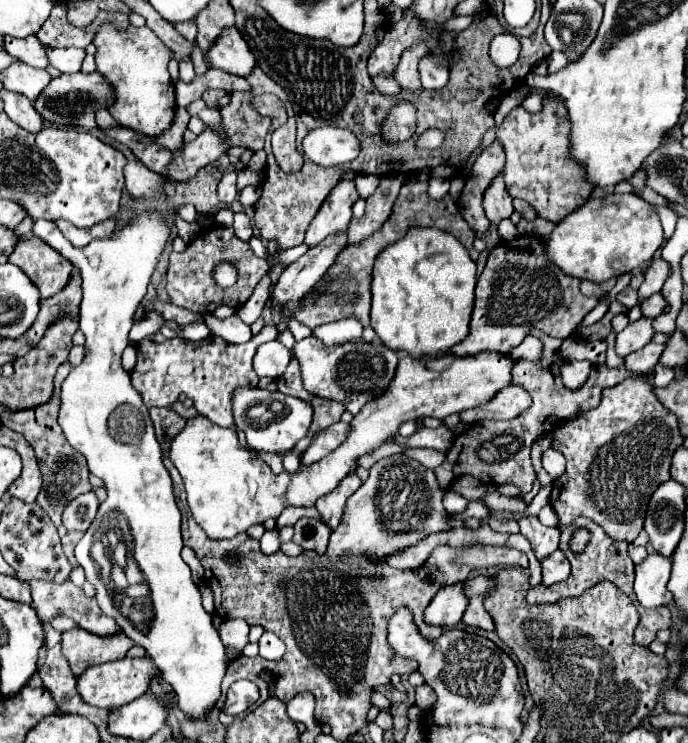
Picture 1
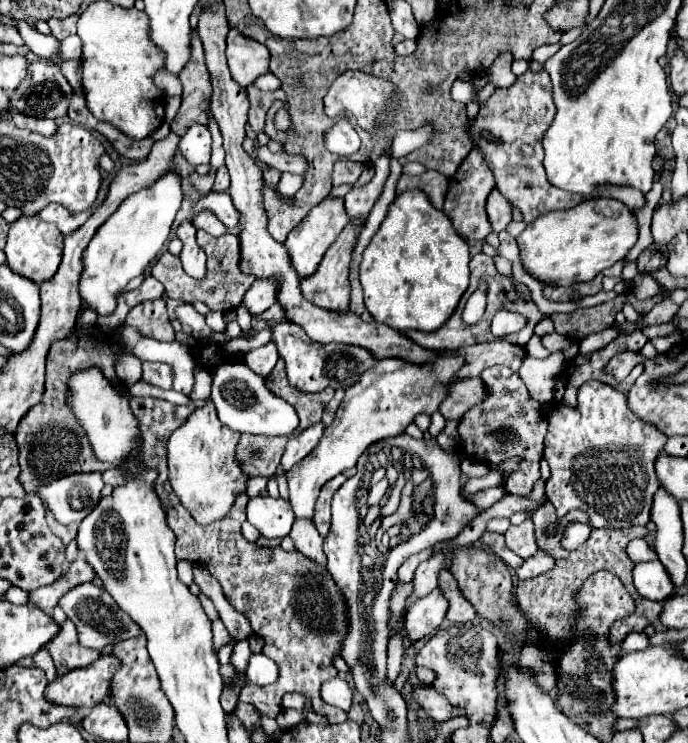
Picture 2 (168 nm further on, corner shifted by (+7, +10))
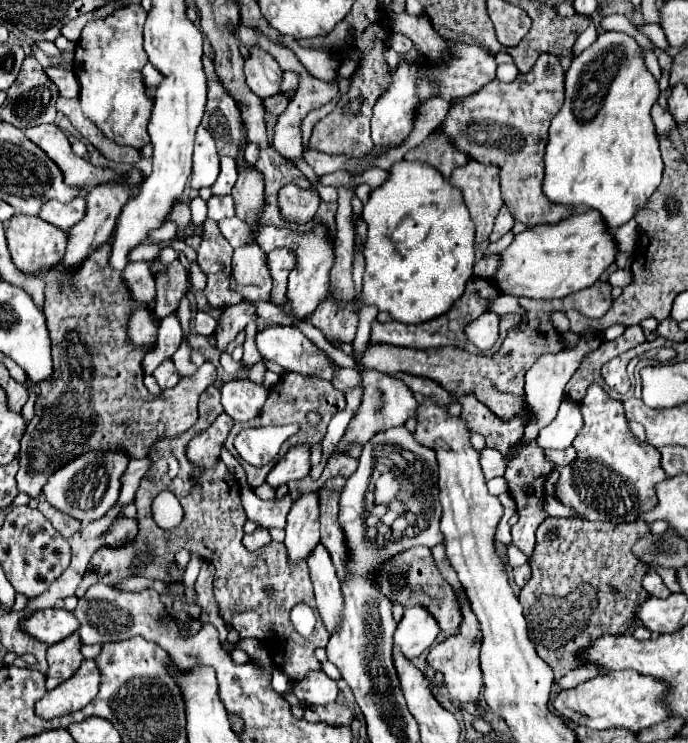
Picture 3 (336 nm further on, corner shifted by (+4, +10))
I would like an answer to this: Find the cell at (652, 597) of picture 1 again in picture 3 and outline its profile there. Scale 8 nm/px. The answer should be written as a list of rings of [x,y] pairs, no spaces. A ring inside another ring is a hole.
[[[648,570],[644,580],[642,580],[642,586],[644,590],[650,594],[650,596],[656,596],[656,598],[666,598],[670,596],[670,590],[666,588],[666,584],[662,582],[662,578],[654,572],[654,570]]]

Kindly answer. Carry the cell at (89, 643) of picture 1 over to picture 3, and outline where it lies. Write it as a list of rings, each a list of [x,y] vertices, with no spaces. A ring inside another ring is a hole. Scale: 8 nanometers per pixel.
[[[72,634],[58,642],[58,646],[48,648],[48,672],[46,672],[46,690],[54,690],[58,684],[68,680],[78,666],[82,664],[80,654],[80,636]]]

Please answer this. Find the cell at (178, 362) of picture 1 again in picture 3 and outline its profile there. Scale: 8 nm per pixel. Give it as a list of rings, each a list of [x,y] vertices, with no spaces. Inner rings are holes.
[[[164,360],[152,374],[158,382],[160,388],[174,388],[176,382],[178,382],[178,372],[176,372],[176,366],[172,364],[172,360]]]

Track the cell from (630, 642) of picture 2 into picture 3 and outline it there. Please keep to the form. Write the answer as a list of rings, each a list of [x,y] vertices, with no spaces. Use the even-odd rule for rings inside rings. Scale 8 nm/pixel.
[[[586,666],[586,668],[574,668],[574,670],[570,670],[568,674],[564,674],[562,678],[558,678],[556,680],[556,684],[560,686],[560,688],[572,688],[572,686],[576,686],[576,684],[580,684],[580,682],[584,682],[584,680],[590,680],[590,678],[594,678],[594,676],[598,676],[600,674],[600,670],[598,668],[594,668],[594,666]]]

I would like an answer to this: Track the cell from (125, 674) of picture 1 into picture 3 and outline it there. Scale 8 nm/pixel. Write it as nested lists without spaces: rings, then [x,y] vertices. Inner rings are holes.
[[[84,660],[72,678],[46,692],[34,706],[36,714],[44,720],[52,720],[64,714],[82,710],[98,692],[100,672],[94,660]]]

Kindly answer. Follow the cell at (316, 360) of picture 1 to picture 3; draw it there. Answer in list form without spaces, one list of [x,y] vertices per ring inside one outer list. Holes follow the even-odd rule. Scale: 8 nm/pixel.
[[[260,328],[256,334],[256,348],[262,360],[272,360],[284,370],[332,380],[332,366],[328,362],[328,356],[298,328]]]

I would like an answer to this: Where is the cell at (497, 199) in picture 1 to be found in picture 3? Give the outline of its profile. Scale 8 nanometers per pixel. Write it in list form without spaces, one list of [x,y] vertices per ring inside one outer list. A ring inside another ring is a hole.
[[[502,206],[502,210],[500,210],[500,214],[498,214],[498,218],[496,218],[494,230],[492,230],[492,234],[490,234],[488,240],[490,240],[490,242],[500,240],[506,232],[512,230],[512,226],[514,226],[514,218],[512,218],[512,214],[506,210],[506,206]]]

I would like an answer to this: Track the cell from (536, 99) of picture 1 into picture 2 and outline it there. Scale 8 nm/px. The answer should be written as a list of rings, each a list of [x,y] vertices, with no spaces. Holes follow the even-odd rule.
[[[501,54],[493,62],[493,66],[487,70],[487,78],[493,86],[505,88],[505,86],[511,86],[517,80],[517,76],[511,72],[511,62],[513,62],[511,54]]]

